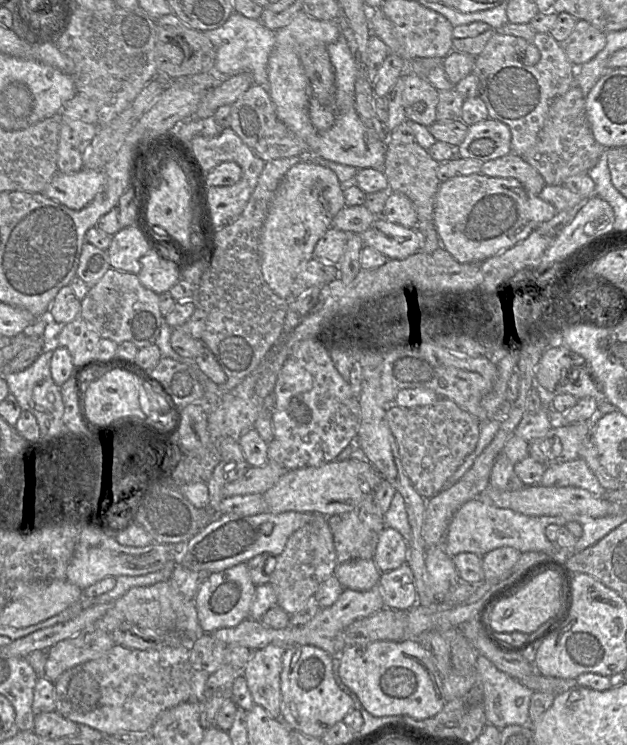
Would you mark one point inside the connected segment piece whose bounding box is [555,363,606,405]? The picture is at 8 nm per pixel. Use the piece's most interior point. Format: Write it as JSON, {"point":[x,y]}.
{"point":[578,381]}

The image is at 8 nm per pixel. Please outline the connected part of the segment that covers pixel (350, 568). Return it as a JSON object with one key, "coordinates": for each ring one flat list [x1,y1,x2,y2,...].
{"coordinates":[[357,559,337,564,334,575,344,588,367,591,379,584,381,572,372,559]]}

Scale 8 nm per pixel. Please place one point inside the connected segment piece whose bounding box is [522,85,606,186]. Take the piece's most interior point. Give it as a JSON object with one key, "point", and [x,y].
{"point":[565,146]}

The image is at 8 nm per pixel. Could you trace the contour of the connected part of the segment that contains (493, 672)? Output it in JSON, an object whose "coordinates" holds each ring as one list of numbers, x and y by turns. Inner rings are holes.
{"coordinates":[[478,655,476,673,482,686,488,724,498,729,509,725,532,724,529,721,529,704,534,691,500,671,483,655]]}

